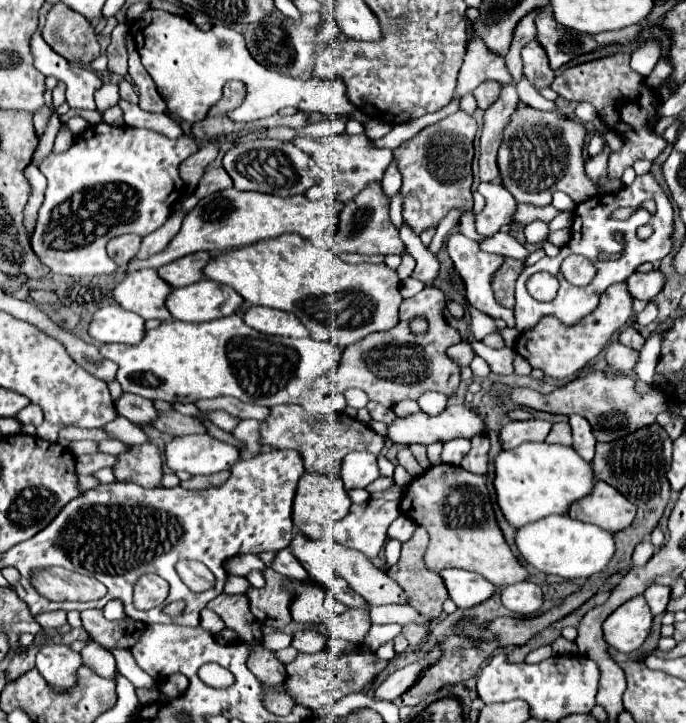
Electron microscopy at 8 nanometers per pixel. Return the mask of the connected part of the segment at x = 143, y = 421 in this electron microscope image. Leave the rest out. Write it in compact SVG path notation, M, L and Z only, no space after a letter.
M123 394L117 402L117 412L141 428L151 426L151 420L159 416L151 400L135 396L135 394Z

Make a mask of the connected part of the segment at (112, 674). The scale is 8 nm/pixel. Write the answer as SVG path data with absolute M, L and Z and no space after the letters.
M87 642L85 648L81 650L81 658L83 664L87 664L93 672L97 672L103 678L115 680L117 678L117 666L115 666L115 658L109 650L101 648L97 642Z

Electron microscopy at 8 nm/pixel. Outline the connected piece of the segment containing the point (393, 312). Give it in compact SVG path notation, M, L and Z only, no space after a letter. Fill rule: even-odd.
M283 234L245 248L223 252L215 256L215 260L211 260L203 272L209 280L235 288L251 304L293 312L311 330L313 340L329 340L339 350L363 340L371 332L391 330L399 322L399 304L403 298L400 294L401 280L395 270L387 268L385 264L347 264L331 250L321 250L313 246L311 240L297 234Z

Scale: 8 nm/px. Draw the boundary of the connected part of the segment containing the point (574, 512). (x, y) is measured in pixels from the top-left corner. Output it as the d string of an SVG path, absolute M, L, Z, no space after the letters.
M595 480L595 490L591 496L575 502L569 510L571 518L597 524L609 532L629 528L635 520L635 514L635 504L631 504L619 490L601 480Z

